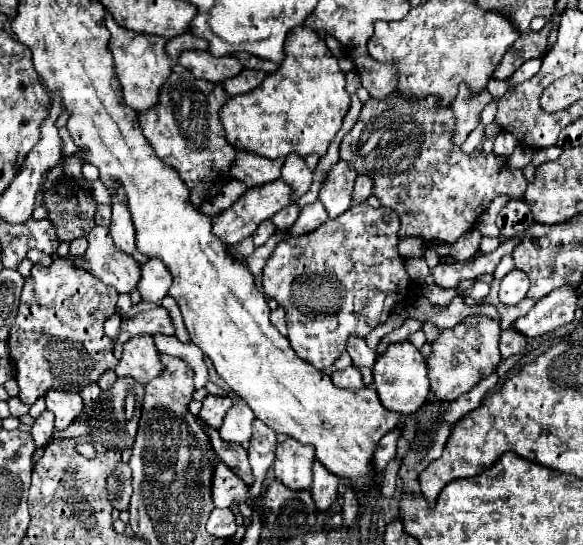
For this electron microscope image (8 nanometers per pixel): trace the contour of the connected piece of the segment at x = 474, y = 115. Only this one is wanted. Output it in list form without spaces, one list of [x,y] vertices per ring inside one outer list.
[[[460,84],[458,96],[452,102],[452,110],[456,114],[456,134],[454,134],[454,144],[462,146],[462,142],[466,140],[466,136],[478,126],[480,122],[480,114],[484,110],[484,106],[492,100],[488,90],[482,90],[478,94],[474,94],[468,84]]]

